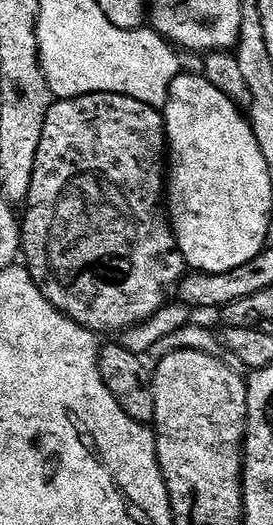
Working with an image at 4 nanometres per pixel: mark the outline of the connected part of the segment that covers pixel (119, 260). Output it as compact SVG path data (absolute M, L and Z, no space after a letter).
M90 93L84 97L64 97L47 108L45 131L41 131L41 147L37 147L37 159L31 175L29 195L22 210L24 213L21 213L23 230L21 257L26 268L31 270L31 278L33 283L37 283L41 295L45 295L45 299L49 299L53 307L60 309L82 329L89 329L96 335L102 333L113 335L131 325L148 320L168 300L167 285L174 286L184 276L185 262L183 256L179 254L175 233L171 230L171 222L165 212L166 153L167 127L163 123L162 112L137 99L129 99L125 95L116 93Z

